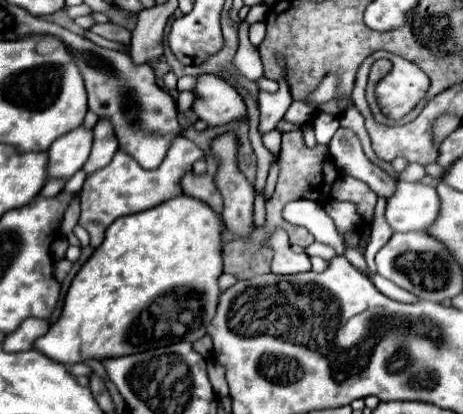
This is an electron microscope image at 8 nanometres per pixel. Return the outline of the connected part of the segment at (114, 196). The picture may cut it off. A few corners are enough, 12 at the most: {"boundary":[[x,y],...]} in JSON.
{"boundary":[[178,135],[160,167],[118,149],[86,177],[80,225],[90,247],[118,217],[180,195],[204,153]]}

